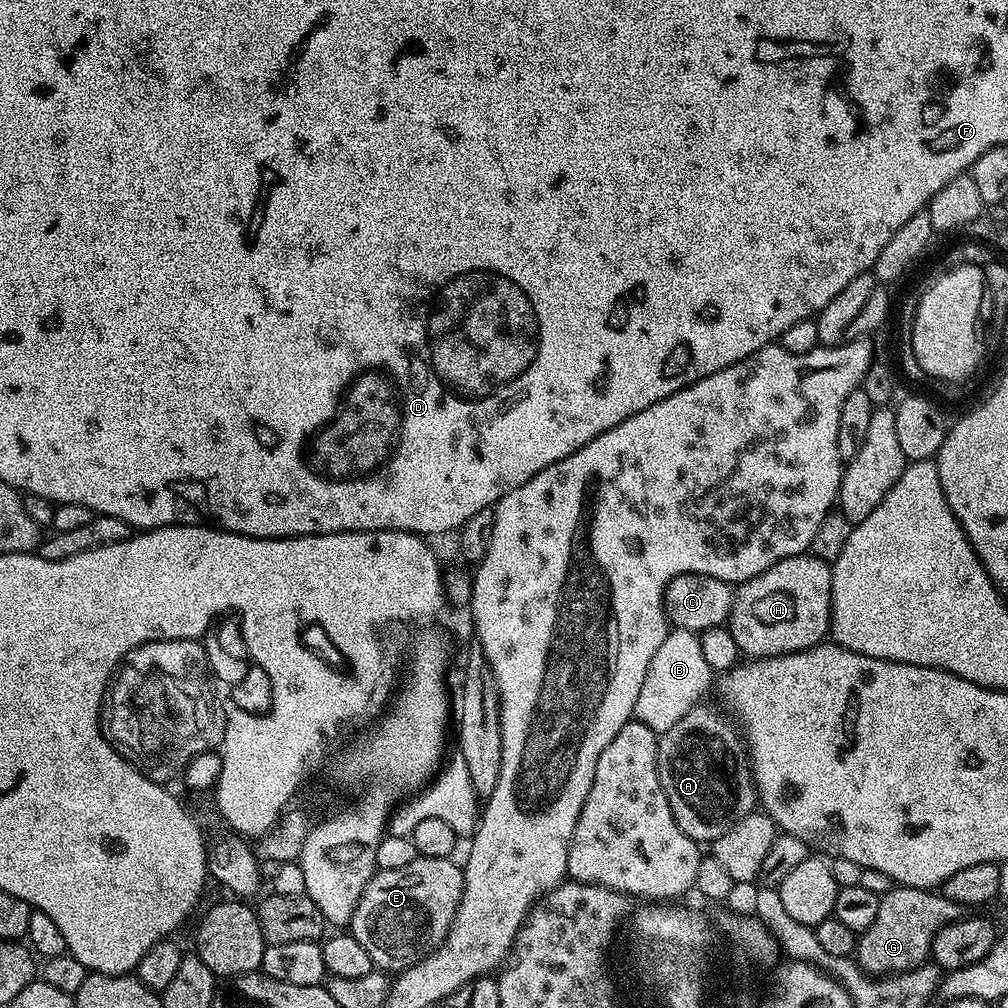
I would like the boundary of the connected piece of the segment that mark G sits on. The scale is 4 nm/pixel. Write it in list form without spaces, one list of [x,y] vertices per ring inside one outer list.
[[[892,886],[879,897],[879,901],[874,920],[866,931],[859,933],[854,953],[855,963],[873,978],[921,967],[929,959],[932,939],[938,930],[962,916],[961,905],[950,902],[942,894],[922,888]]]

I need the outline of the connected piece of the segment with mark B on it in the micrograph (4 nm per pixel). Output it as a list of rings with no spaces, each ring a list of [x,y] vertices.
[[[669,631],[650,662],[642,690],[638,690],[638,702],[632,715],[653,732],[667,733],[691,708],[703,701],[700,699],[704,691],[707,688],[709,691],[713,684],[714,673],[702,656],[700,636],[694,632]]]

